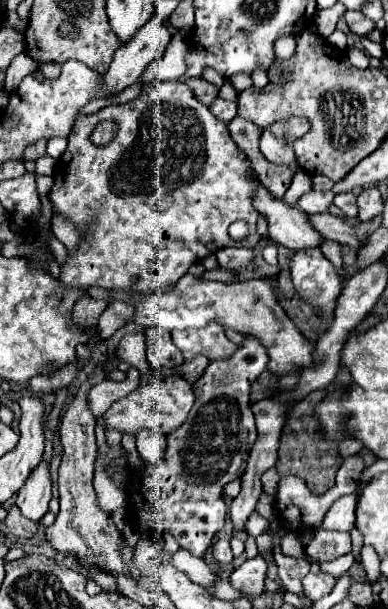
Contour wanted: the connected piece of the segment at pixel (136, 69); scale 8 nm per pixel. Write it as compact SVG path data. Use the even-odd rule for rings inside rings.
M153 16L113 54L109 70L101 74L103 90L107 94L117 94L127 86L135 84L147 68L147 64L163 56L169 42L171 32L163 26L163 22L157 16Z

